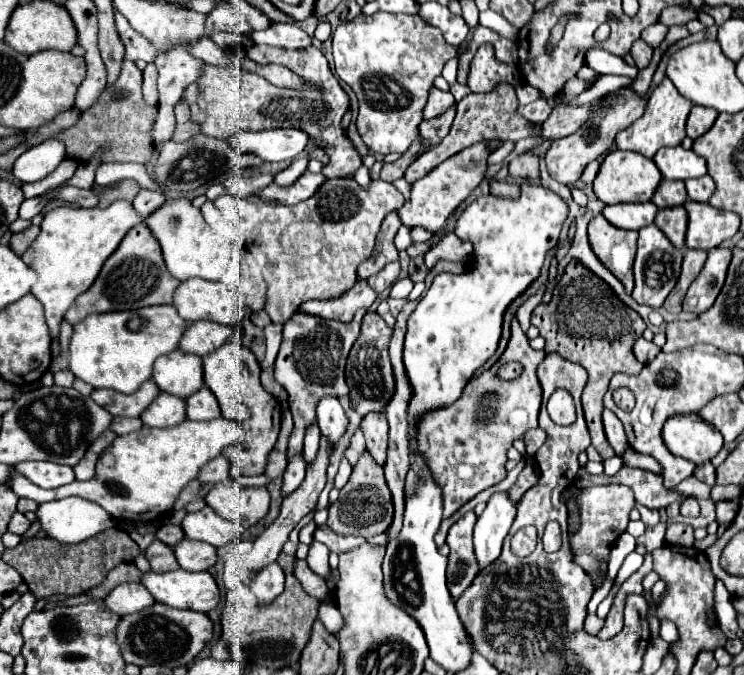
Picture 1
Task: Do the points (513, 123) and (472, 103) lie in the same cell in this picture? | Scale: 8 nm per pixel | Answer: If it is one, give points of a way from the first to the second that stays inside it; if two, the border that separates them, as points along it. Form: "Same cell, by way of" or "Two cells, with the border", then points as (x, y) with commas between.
Same cell, by way of (512, 125)

